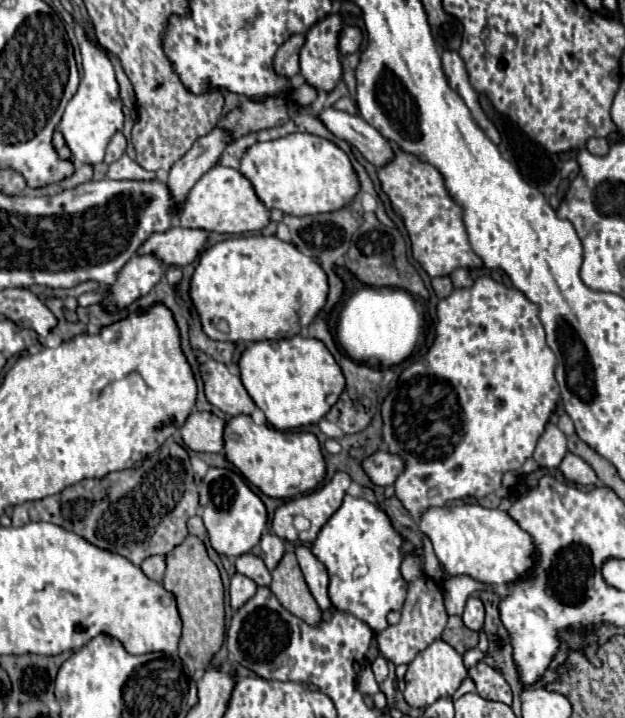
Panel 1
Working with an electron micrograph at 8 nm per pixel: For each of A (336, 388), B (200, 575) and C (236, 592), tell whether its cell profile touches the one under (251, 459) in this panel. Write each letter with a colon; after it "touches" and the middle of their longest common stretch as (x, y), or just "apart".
A: touches (284, 430)
B: apart
C: apart

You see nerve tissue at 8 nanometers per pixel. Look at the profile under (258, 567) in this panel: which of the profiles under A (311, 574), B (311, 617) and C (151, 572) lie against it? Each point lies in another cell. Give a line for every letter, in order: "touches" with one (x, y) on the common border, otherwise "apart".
A: apart
B: touches (271, 579)
C: apart

